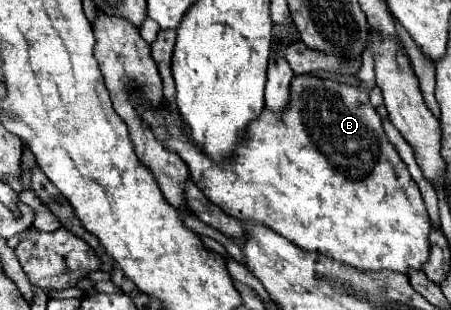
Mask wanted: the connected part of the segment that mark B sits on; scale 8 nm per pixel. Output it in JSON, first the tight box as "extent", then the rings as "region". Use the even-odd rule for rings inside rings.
{"extent":[137,48,431,274],"region":[[[369,48],[363,54],[357,78],[363,82],[363,88],[353,88],[333,80],[319,80],[307,74],[295,76],[291,82],[289,110],[285,110],[285,114],[269,114],[269,110],[263,110],[261,118],[257,118],[257,122],[249,128],[249,142],[239,146],[237,154],[225,162],[225,166],[213,166],[209,158],[201,156],[201,152],[197,152],[197,148],[181,132],[181,124],[171,118],[167,108],[163,108],[161,114],[153,114],[153,110],[137,98],[137,110],[141,118],[145,118],[145,122],[149,122],[161,138],[165,138],[165,146],[185,160],[191,178],[201,186],[201,192],[225,214],[239,220],[261,222],[275,232],[281,232],[299,248],[319,252],[361,272],[391,270],[409,274],[411,270],[421,270],[429,260],[431,220],[417,184],[393,144],[387,140],[379,114],[369,104],[369,90],[375,86],[375,56]]]}

